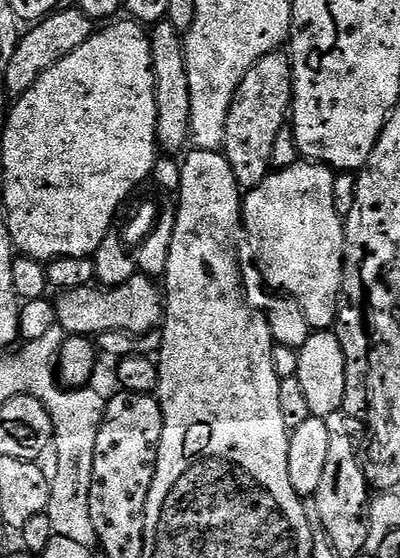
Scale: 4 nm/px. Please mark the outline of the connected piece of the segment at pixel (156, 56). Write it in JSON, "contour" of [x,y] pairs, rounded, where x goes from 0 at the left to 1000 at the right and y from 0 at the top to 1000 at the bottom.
{"contour":[[[418,34],[383,43],[373,57],[378,109],[388,131],[390,251],[398,265],[425,278],[445,272],[473,254],[475,152],[465,131],[458,65]]]}

